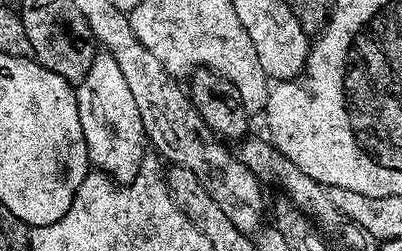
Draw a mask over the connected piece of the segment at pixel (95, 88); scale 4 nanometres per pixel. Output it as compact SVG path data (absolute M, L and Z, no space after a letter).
M99 53L83 81L76 84L79 105L79 125L83 125L83 137L87 141L90 164L104 171L114 184L132 183L139 173L147 154L147 140L143 129L143 117L135 106L131 88L123 78L115 57Z

